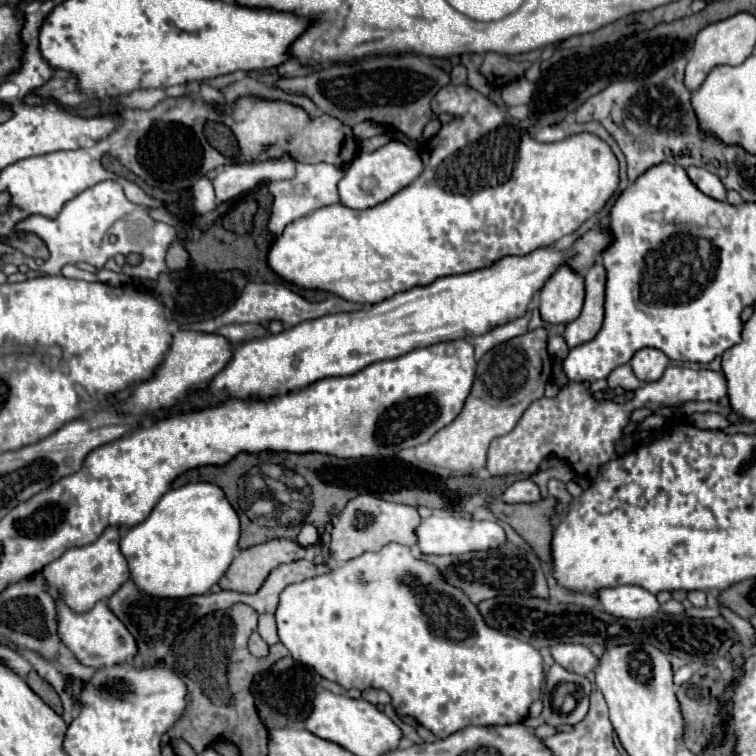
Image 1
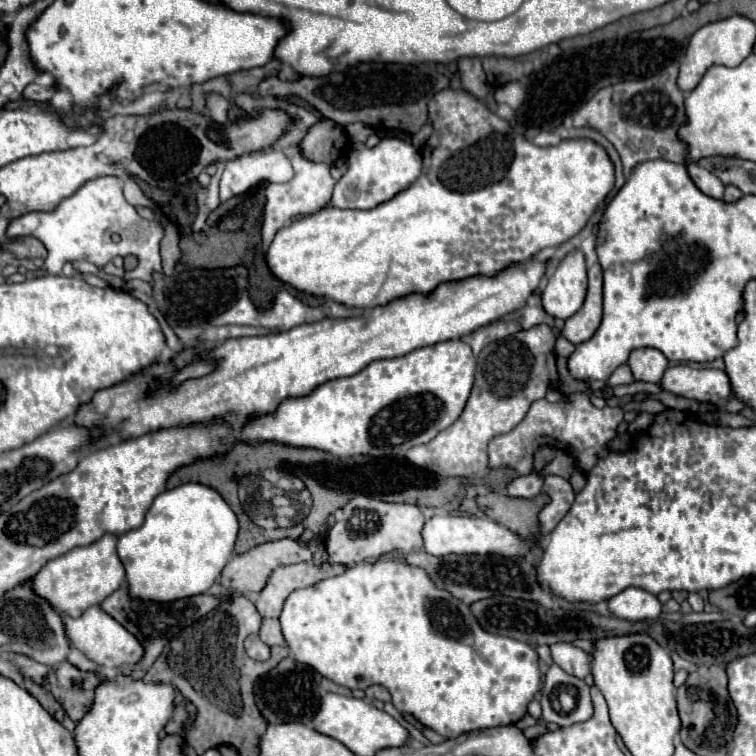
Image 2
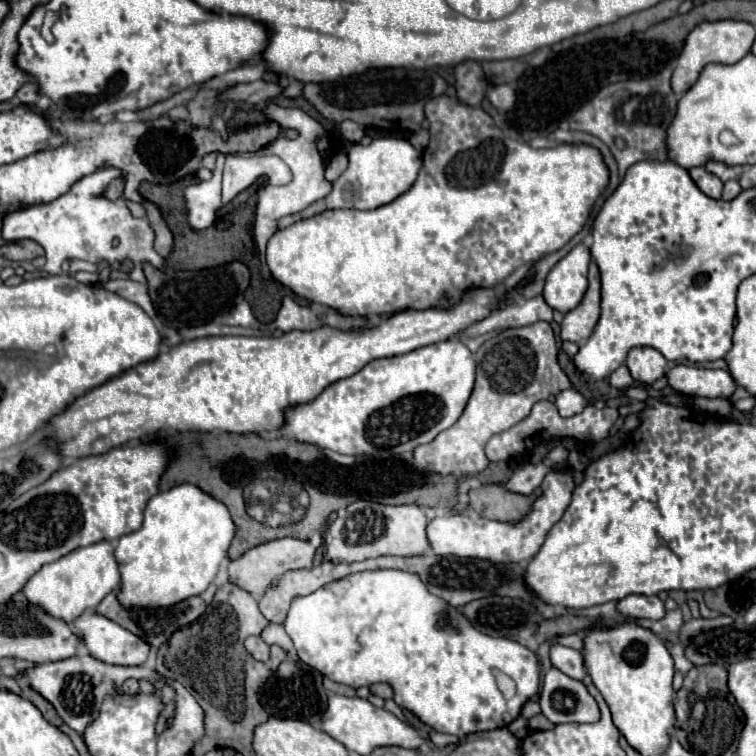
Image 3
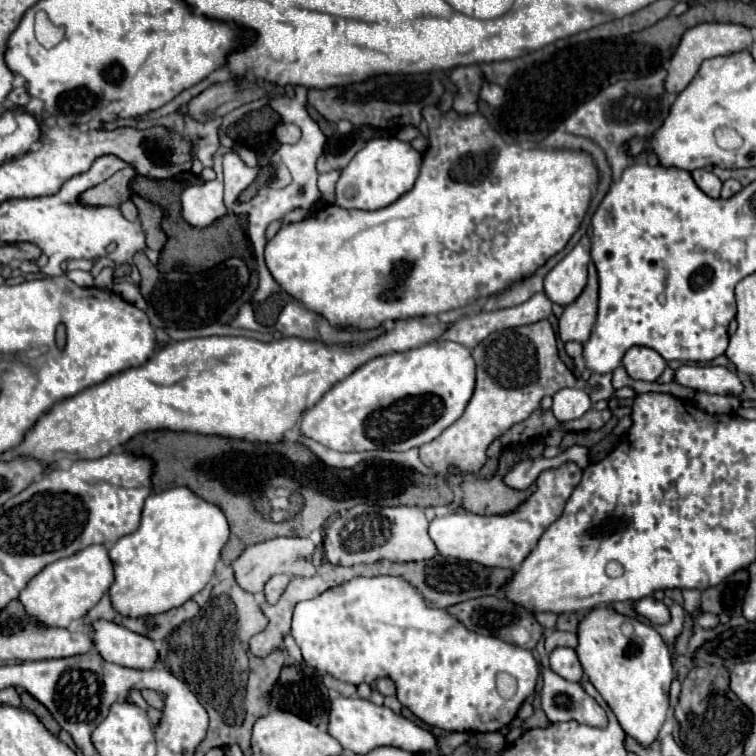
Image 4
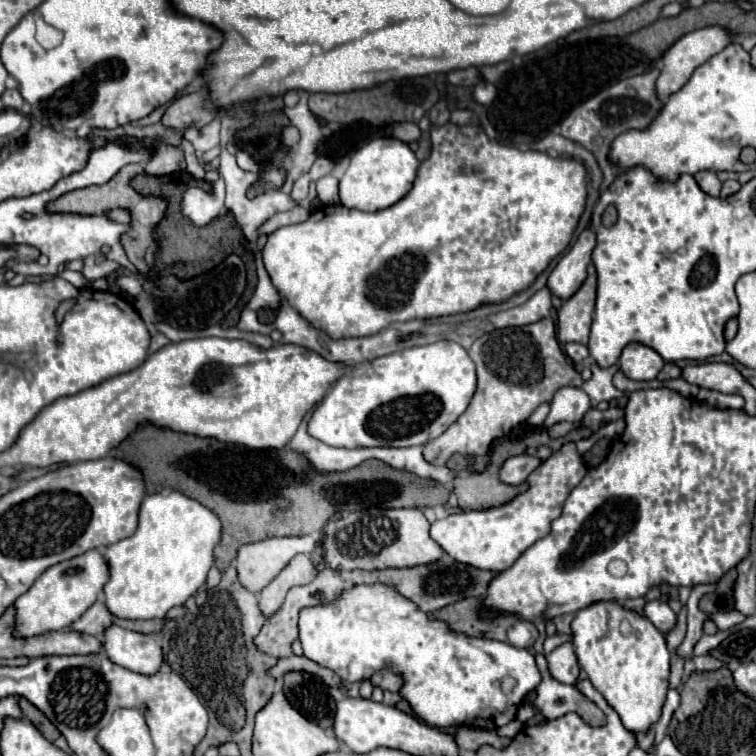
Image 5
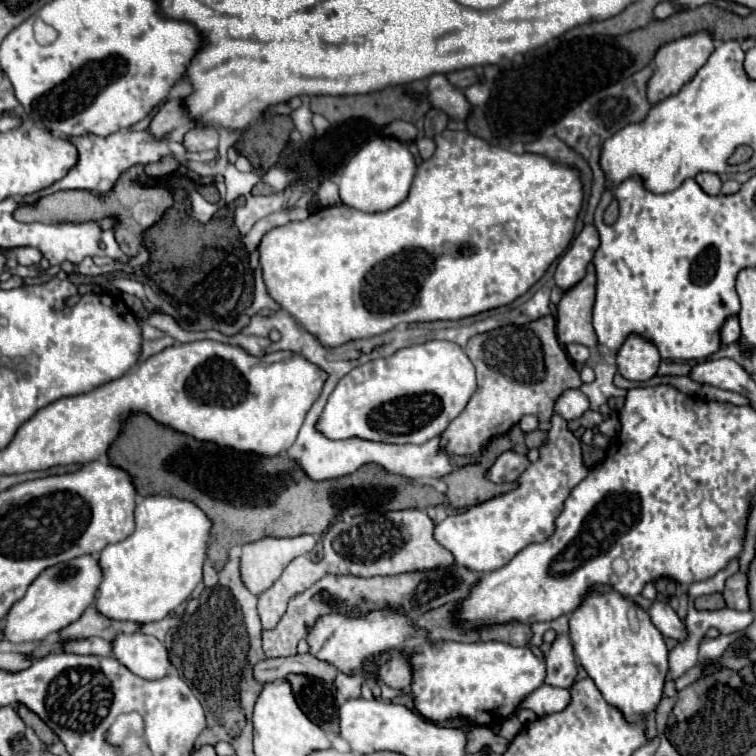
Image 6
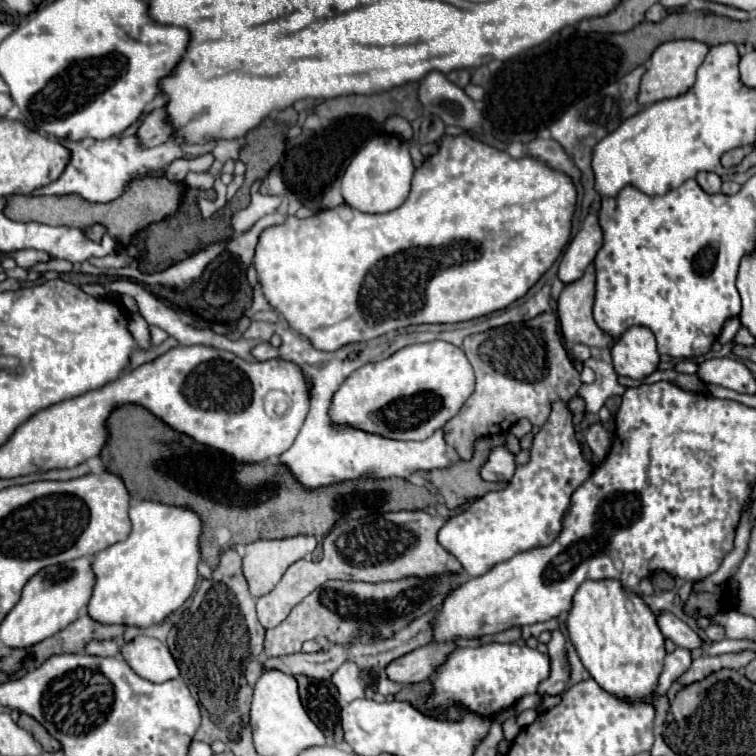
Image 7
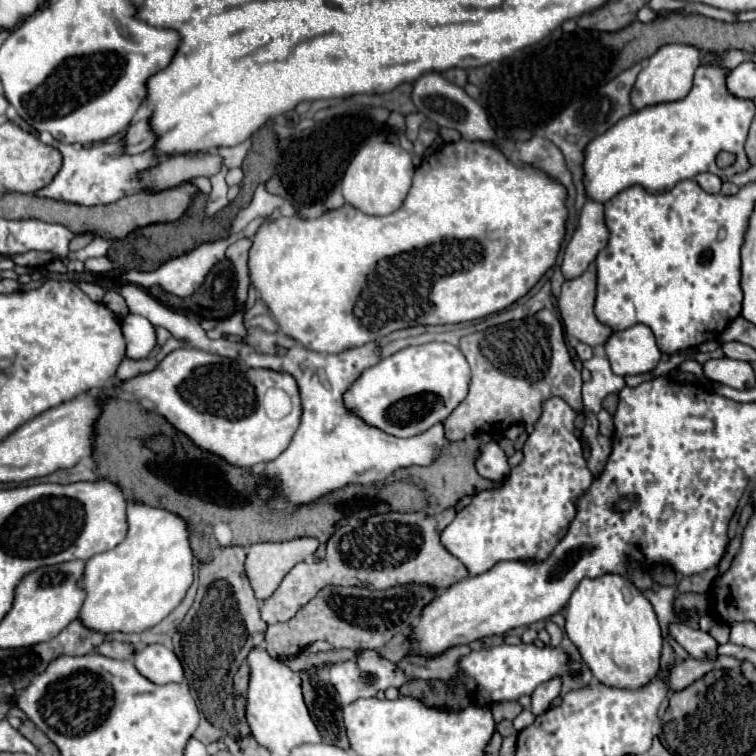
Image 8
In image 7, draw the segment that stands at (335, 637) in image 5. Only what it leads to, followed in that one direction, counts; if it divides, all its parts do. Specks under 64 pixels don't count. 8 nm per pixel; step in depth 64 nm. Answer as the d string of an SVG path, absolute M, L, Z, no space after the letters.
M486 644L478 648L458 648L430 678L434 694L428 700L430 708L462 704L470 712L494 718L504 708L514 706L524 694L536 694L536 688L550 674L550 656L526 644Z

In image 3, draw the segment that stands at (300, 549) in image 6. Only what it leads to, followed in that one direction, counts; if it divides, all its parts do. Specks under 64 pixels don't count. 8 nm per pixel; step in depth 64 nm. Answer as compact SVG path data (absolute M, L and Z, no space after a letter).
M278 538L278 540L270 540L266 544L258 544L250 550L246 550L240 558L230 560L228 564L228 578L230 582L234 582L236 586L240 586L242 590L254 594L254 596L262 596L270 584L280 578L284 572L288 570L296 570L296 568L312 568L312 556L314 556L314 546L306 540L298 540L298 538Z

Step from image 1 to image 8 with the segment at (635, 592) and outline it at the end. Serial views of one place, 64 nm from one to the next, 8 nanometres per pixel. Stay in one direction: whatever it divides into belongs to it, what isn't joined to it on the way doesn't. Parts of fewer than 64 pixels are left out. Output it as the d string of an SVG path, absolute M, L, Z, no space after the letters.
M674 624L670 628L670 634L676 638L676 642L696 660L716 660L718 658L718 642L702 630L694 630L684 624Z

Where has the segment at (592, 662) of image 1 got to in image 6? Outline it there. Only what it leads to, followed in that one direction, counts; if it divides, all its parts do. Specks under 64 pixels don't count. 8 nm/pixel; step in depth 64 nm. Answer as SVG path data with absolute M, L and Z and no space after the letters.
M566 634L556 636L556 640L552 642L550 652L546 654L546 666L548 666L548 676L544 684L556 688L572 686L576 678L576 660L574 660L570 638Z

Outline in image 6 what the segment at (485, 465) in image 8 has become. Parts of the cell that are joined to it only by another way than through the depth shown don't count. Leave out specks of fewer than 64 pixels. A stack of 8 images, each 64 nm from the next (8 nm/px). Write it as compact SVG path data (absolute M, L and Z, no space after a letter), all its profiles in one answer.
M512 450L502 452L496 458L496 462L492 464L492 468L488 468L488 480L492 480L492 482L514 482L524 472L524 468L528 464L530 462L526 460L526 456L520 456Z

